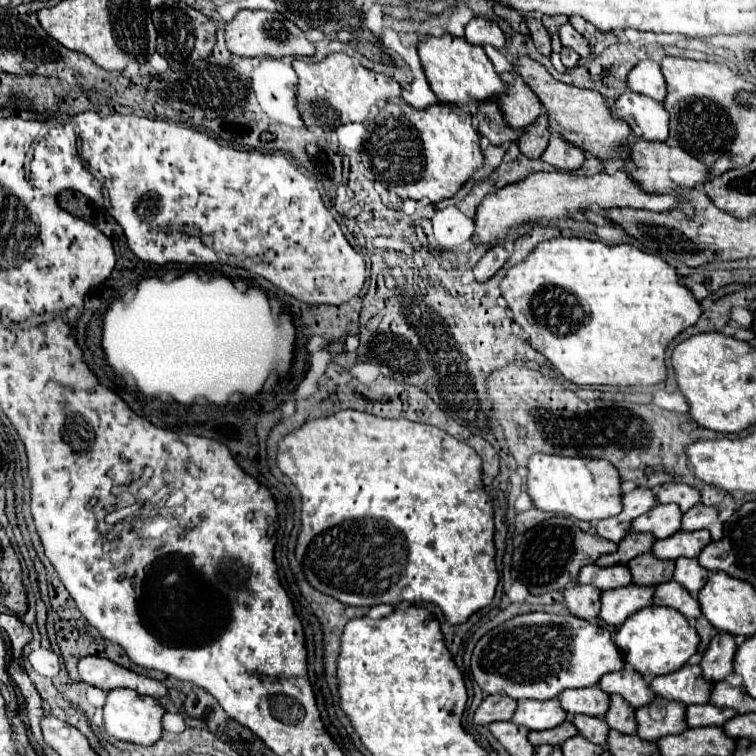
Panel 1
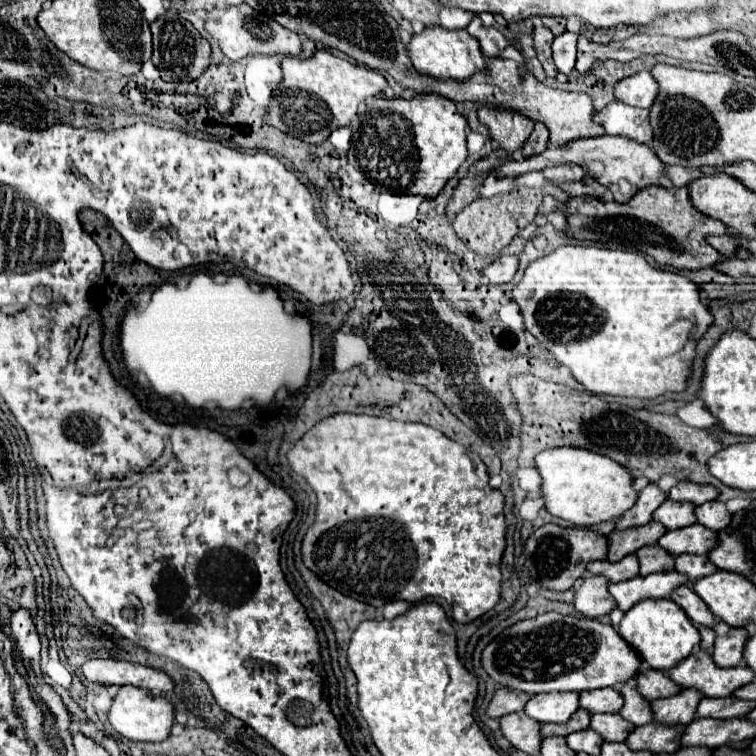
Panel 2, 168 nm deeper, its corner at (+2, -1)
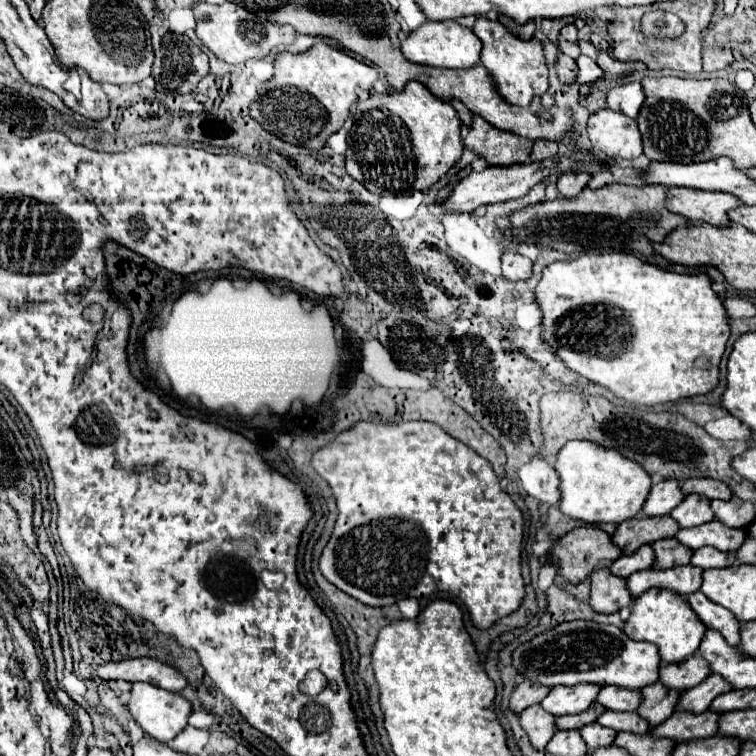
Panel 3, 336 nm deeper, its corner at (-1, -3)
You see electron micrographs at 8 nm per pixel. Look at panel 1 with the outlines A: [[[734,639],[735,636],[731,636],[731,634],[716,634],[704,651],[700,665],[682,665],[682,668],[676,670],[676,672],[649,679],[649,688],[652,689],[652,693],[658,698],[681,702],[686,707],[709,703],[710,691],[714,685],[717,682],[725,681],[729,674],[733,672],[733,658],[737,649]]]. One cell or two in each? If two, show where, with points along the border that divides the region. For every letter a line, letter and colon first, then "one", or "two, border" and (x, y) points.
A: two, border (699, 665), (701, 674), (715, 684)

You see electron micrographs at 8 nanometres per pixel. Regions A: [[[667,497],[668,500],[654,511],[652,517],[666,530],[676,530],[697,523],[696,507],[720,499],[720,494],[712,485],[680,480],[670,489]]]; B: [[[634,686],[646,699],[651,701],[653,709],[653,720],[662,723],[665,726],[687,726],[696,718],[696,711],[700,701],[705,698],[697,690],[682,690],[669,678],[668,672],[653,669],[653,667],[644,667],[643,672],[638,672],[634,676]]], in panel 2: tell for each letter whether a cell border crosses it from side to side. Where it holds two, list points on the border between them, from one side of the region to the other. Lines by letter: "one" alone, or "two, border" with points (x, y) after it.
A: two, border (668, 499), (689, 501), (696, 506)
B: two, border (681, 688), (676, 694), (655, 698), (651, 702)

